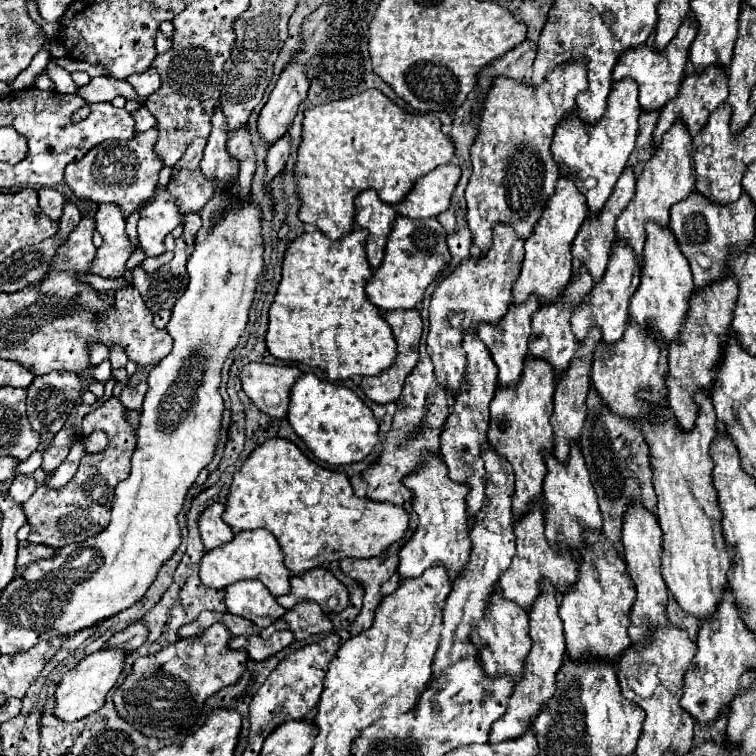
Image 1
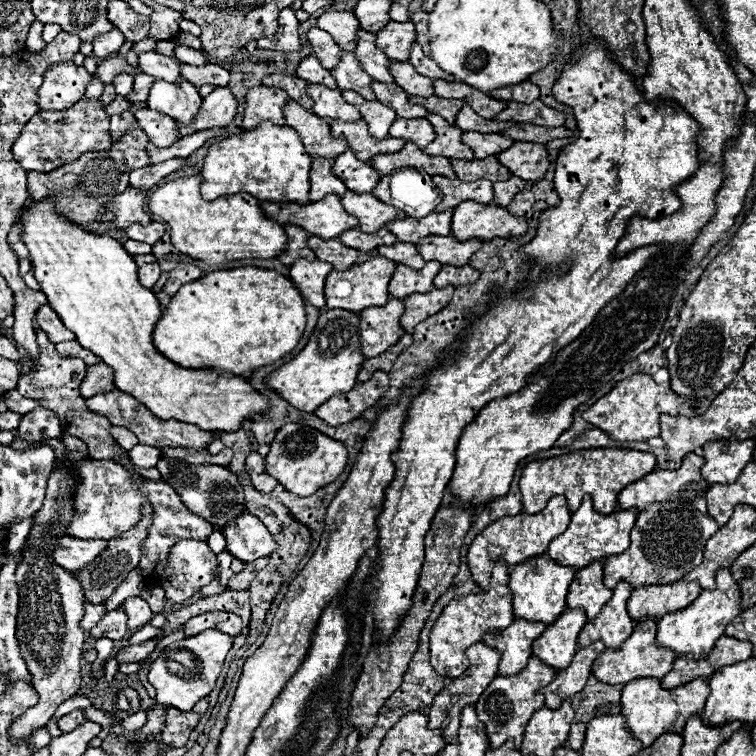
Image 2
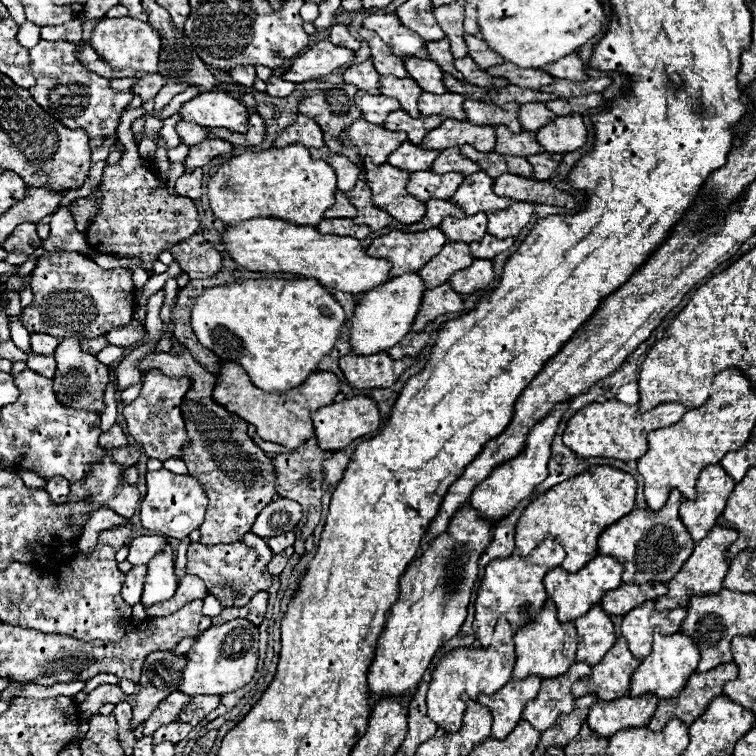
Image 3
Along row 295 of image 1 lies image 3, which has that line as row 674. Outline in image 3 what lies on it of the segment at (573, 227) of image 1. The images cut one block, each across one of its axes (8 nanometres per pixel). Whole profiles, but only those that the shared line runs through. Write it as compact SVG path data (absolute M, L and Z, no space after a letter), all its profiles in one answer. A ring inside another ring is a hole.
M546 600L540 616L532 624L516 630L514 644L516 644L516 666L514 666L514 676L512 676L514 680L524 680L532 674L542 680L556 678L556 676L562 676L574 664L576 628L572 622L560 624L556 616L556 606L552 604L552 600Z

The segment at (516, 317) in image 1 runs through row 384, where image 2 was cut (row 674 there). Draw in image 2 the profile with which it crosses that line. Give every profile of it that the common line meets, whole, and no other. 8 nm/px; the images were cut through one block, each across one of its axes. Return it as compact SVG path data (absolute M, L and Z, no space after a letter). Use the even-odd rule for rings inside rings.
M514 620L508 628L500 632L486 632L482 642L496 648L500 652L500 668L502 676L518 674L526 668L528 658L532 656L532 642L546 630L544 622L530 622L530 620Z

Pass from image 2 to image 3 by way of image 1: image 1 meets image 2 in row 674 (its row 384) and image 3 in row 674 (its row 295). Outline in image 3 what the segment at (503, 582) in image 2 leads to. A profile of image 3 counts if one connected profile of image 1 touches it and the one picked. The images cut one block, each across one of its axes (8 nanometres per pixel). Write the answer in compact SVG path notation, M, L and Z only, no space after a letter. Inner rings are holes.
M498 620L492 644L486 648L456 648L448 656L444 656L432 672L430 690L426 696L428 716L442 728L446 734L458 732L462 726L462 718L466 712L466 702L476 700L482 694L494 694L504 684L510 682L512 670L516 664L512 626L506 620Z

